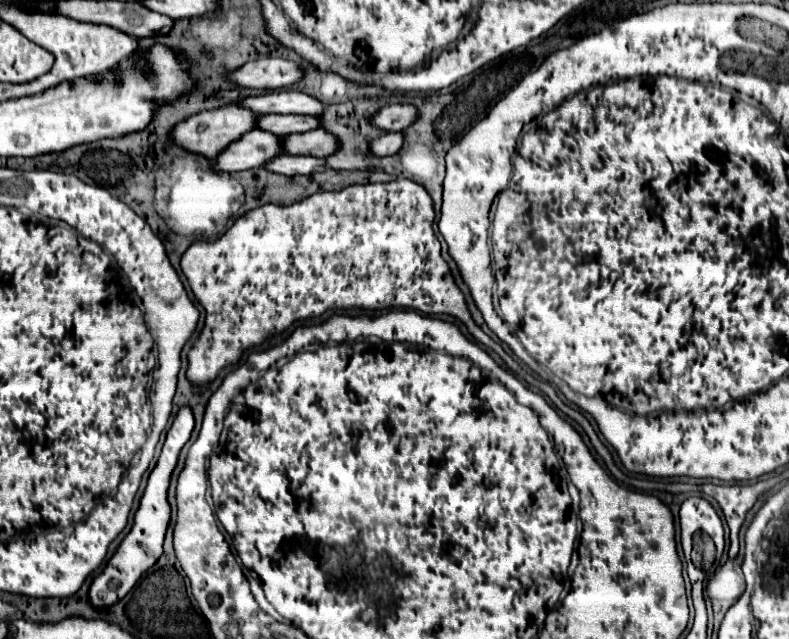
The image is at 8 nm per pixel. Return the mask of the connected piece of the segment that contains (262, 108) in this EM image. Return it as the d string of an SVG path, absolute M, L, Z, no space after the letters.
M274 90L260 96L248 96L240 102L234 102L240 108L258 112L258 114L310 114L320 116L324 104L308 94L294 90Z

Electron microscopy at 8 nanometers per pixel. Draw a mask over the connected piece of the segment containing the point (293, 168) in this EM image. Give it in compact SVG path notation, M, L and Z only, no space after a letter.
M276 156L272 160L268 160L268 164L264 164L262 168L270 170L270 172L278 172L278 174L286 174L286 176L296 176L296 174L312 174L316 170L324 170L324 160L322 158L312 158L312 156Z

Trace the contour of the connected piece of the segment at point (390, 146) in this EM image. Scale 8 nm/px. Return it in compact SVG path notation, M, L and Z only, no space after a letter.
M388 132L368 142L368 150L374 156L390 156L390 154L396 154L400 148L402 148L402 134L398 132Z

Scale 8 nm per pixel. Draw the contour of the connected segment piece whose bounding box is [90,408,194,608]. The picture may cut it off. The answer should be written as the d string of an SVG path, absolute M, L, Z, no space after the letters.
M182 408L172 424L172 428L168 430L168 436L166 436L166 442L164 442L164 448L162 448L162 454L158 458L158 464L154 466L154 470L150 472L148 476L148 484L146 484L146 490L140 498L140 508L136 510L134 514L134 526L132 530L128 532L128 536L122 540L122 544L118 546L116 554L108 560L106 568L102 574L98 574L90 586L90 602L98 608L102 606L112 606L116 604L118 600L122 600L132 588L134 584L138 582L138 578L150 568L154 566L154 562L162 556L162 542L164 542L164 536L166 536L166 528L170 524L170 502L168 502L168 486L170 486L170 476L172 476L172 470L176 468L178 464L178 456L180 456L180 450L184 448L184 444L190 440L190 434L192 434L192 428L194 428L194 418L192 418L192 412L190 408Z

